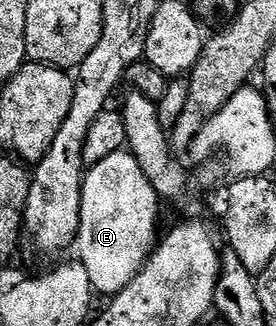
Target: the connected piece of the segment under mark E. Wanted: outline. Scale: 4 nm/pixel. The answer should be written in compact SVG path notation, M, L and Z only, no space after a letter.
M127 151L109 155L102 159L102 163L91 166L85 172L80 204L80 230L76 232L74 249L80 252L77 253L78 260L86 267L86 275L90 275L90 283L97 294L121 293L143 271L144 264L151 257L162 233L160 205L162 198L154 191L150 179L146 179L138 159L134 159Z

